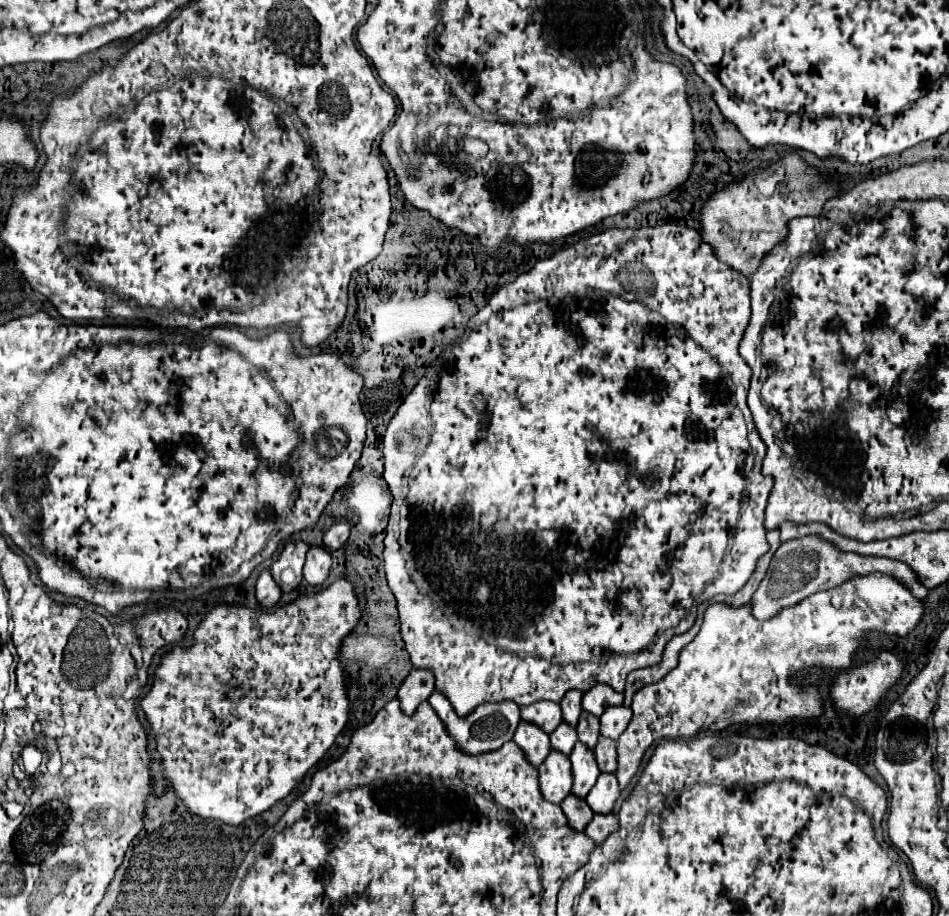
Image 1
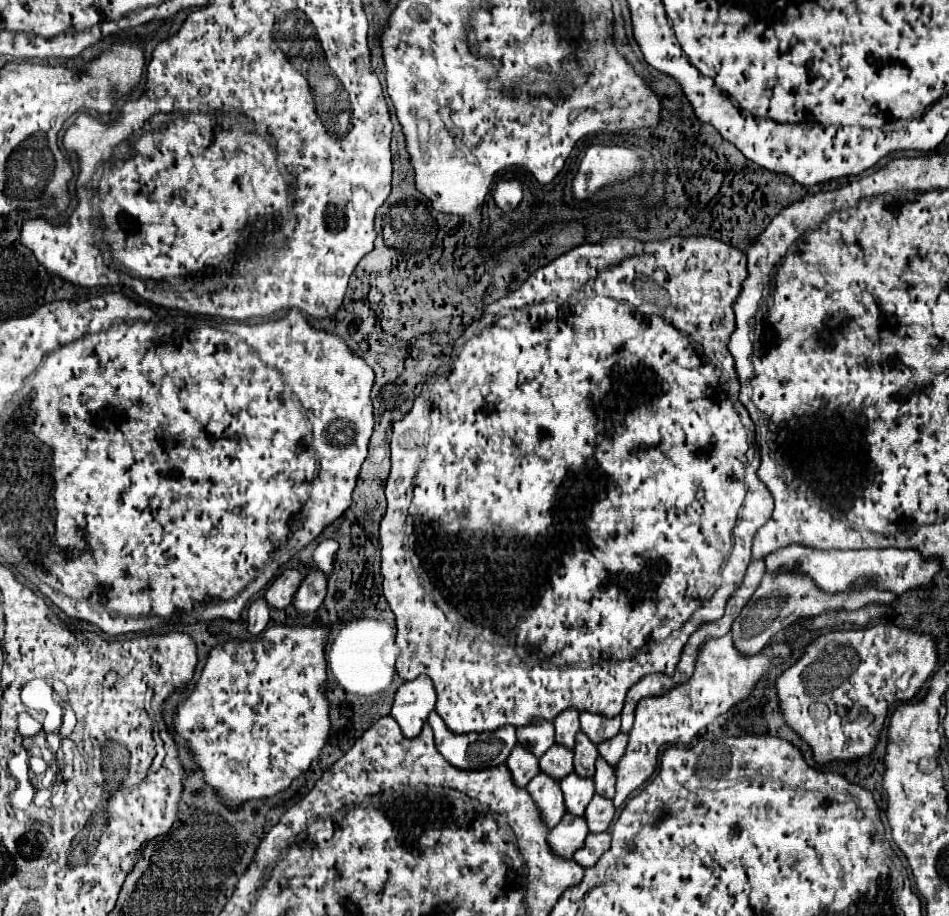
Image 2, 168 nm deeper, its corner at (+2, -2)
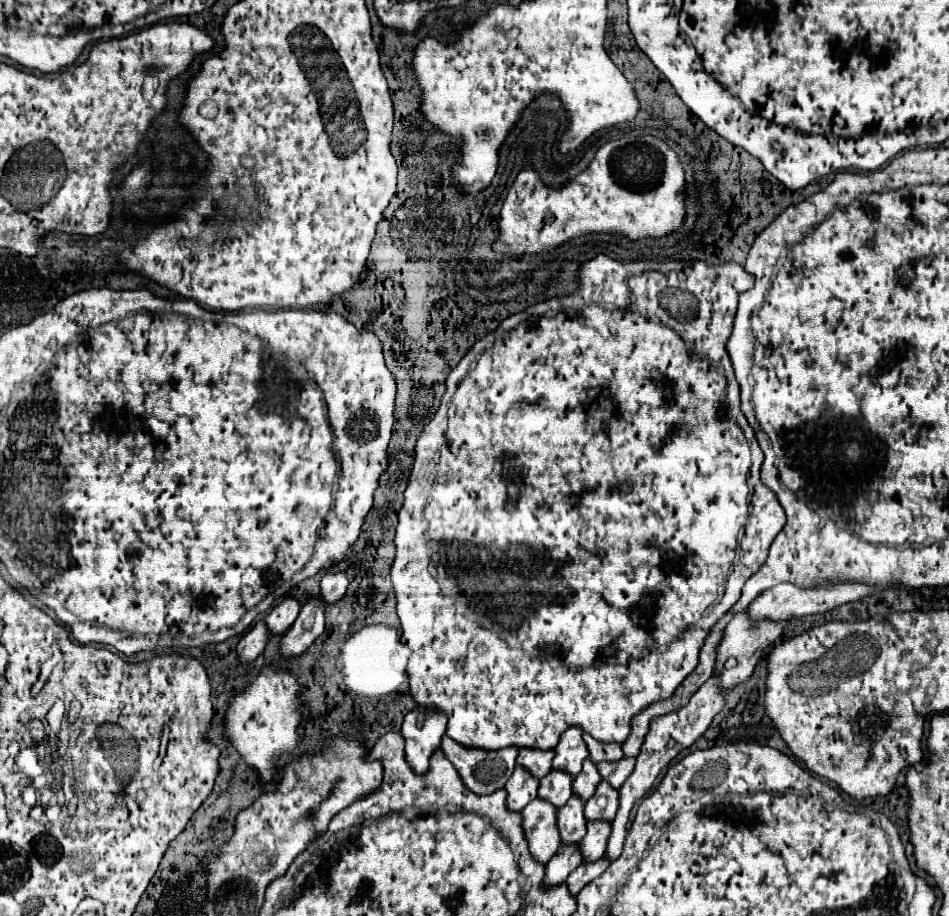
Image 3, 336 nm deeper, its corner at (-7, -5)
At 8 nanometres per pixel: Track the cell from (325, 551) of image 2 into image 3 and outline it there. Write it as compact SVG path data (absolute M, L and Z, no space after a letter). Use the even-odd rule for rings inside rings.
M330 569L322 581L320 581L320 595L326 603L336 603L338 599L344 597L348 589L348 577L344 569Z

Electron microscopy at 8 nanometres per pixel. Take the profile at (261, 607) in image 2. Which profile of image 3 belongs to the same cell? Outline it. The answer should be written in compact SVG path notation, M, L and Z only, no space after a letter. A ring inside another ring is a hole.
M256 621L256 625L246 635L242 635L242 639L240 639L238 647L236 647L240 661L244 661L244 663L254 661L264 651L268 637L270 637L270 631L266 629L266 623Z

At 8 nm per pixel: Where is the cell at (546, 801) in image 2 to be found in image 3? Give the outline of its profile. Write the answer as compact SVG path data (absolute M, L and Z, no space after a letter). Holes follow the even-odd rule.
M538 799L530 801L530 805L522 809L524 819L522 827L530 843L530 853L540 863L548 863L560 845L556 813L558 809L554 809L550 801L538 801Z

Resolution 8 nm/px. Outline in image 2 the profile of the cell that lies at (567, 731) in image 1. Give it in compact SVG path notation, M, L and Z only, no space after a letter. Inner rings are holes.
M551 746L539 758L539 770L549 774L555 780L565 778L573 772L573 750L565 750L565 746Z

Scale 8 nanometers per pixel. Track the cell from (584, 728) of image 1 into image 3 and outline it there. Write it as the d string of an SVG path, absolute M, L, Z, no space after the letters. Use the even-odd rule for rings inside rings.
M586 759L586 761L584 761L584 769L582 769L582 771L578 773L578 777L574 779L572 791L578 793L578 795L582 795L582 799L586 801L588 797L592 797L592 793L594 793L594 789L598 787L600 779L602 779L602 777L598 777L598 769L596 769L594 761Z

